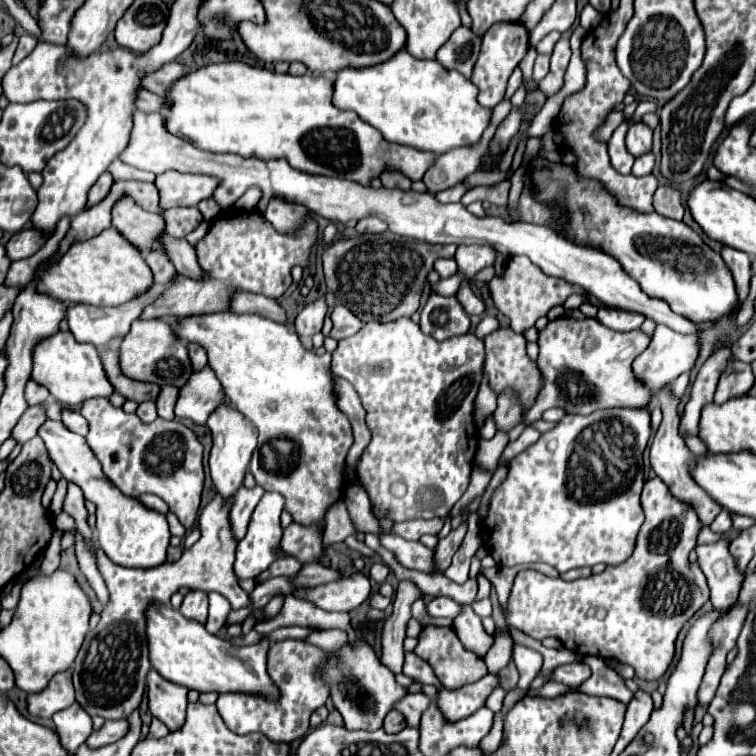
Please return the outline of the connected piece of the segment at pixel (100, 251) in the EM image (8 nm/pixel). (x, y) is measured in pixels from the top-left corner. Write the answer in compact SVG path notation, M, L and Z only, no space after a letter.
M114 227L74 243L60 259L48 257L36 267L36 291L62 303L88 303L96 307L116 307L152 285L152 271L140 251L126 241Z

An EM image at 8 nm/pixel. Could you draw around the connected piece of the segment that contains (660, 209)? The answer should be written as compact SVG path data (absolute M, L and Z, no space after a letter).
M664 185L664 187L656 189L656 193L654 193L654 209L656 209L656 213L660 213L660 215L664 215L668 219L676 219L676 221L682 221L682 215L684 215L682 197L670 185Z

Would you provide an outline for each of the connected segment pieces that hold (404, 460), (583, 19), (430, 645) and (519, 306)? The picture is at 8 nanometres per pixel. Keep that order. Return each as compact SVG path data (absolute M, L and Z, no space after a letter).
M396 319L390 323L364 323L364 327L348 337L338 341L338 349L332 353L332 373L336 373L338 377L344 377L346 381L352 383L352 387L356 389L362 407L366 409L366 423L368 429L372 433L372 441L366 447L366 451L360 455L358 465L356 465L356 473L358 473L358 483L366 489L370 503L372 503L372 513L376 519L390 519L390 521L408 521L408 519L432 519L432 517L446 517L448 511L452 509L452 505L464 495L468 483L470 483L470 473L472 473L472 461L474 461L474 453L476 453L476 443L478 443L478 429L476 423L472 419L472 407L474 407L474 397L478 393L478 385L480 379L484 375L482 371L482 363L484 363L484 343L472 335L466 333L462 337L452 337L446 341L434 341L432 337L426 337L420 327L412 321L412 319Z
M590 3L582 9L582 13L580 13L580 25L586 29L586 31L590 31L590 29L594 29L600 21L602 21L602 13L600 11L596 11Z
M426 625L422 629L422 633L418 635L418 645L416 645L414 653L430 663L430 667L434 669L434 673L436 673L436 677L442 683L444 689L458 689L458 687L470 685L470 683L482 679L488 673L486 665L484 665L484 659L478 657L476 653L464 649L464 645L460 643L458 635L452 629L448 629L448 627Z
M526 256L510 257L504 265L504 275L496 275L488 285L496 309L510 319L510 327L516 333L532 327L538 317L546 315L554 305L562 305L570 297L570 293L576 293L576 285L570 285L558 277L544 275L540 267L534 265Z

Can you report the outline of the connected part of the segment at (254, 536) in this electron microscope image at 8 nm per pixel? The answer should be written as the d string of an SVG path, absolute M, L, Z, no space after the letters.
M264 493L260 503L256 505L250 525L248 525L248 533L238 543L238 551L236 551L234 571L240 579L256 579L262 571L266 571L270 567L270 563L276 561L276 551L282 551L280 549L280 539L282 539L280 513L282 513L282 509L284 509L284 499L278 493Z

